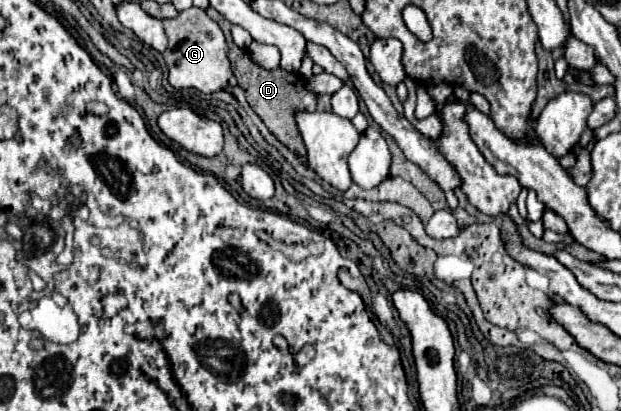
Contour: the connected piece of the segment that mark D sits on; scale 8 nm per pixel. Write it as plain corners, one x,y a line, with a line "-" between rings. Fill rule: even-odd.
227,38
227,44
229,44
229,60
231,60
233,74
235,74
237,82
239,82
239,86
243,88
249,106
259,114
259,118
277,136
277,140
281,140
297,156
305,156
307,150
305,150
303,138
299,136
295,116
297,116
297,112
315,112
317,96
305,88
305,82
303,82
301,76
291,74
291,72
283,70
283,68
265,70
265,68
257,66
251,60
249,52
245,48
239,48
231,38

